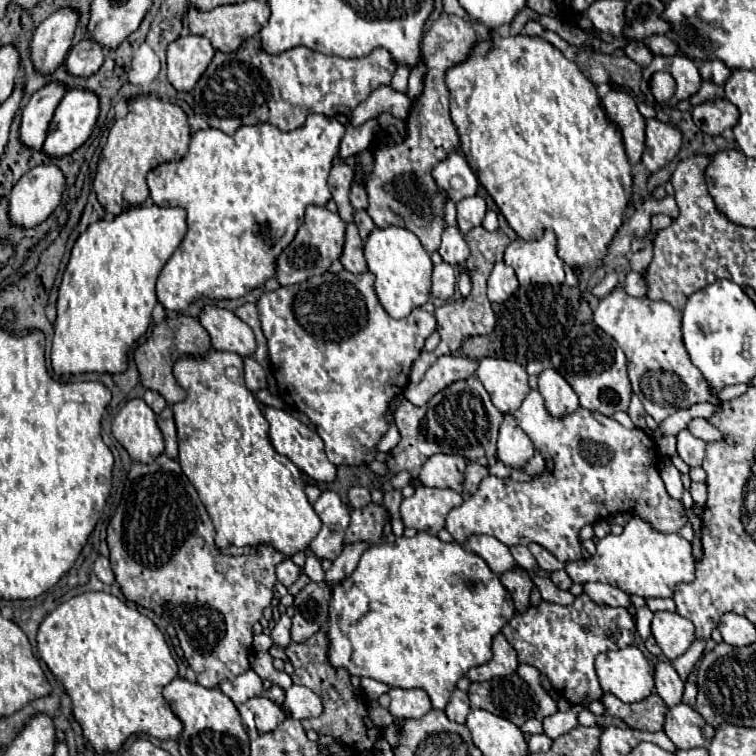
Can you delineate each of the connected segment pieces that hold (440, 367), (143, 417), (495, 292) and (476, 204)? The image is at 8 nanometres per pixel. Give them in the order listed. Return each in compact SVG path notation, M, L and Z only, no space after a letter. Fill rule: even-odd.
M445 355L439 357L433 367L427 369L425 377L417 385L409 385L403 395L413 403L413 405L425 405L435 393L441 389L449 387L451 383L459 379L469 379L477 371L477 361L469 357L455 357L455 355Z
M131 399L113 419L113 435L133 461L151 463L165 451L157 415L143 399Z
M497 263L493 267L487 285L489 285L489 301L493 301L493 303L507 301L519 287L515 271L505 263Z
M475 195L475 197L461 199L457 205L457 223L461 233L467 233L469 229L479 227L485 219L485 213L487 213L487 205L483 197Z

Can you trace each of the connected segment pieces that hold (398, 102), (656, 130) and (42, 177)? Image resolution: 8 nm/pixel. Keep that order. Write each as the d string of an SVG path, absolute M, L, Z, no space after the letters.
M381 85L363 103L359 103L353 109L351 125L359 127L359 125L363 125L365 121L377 117L383 111L391 113L395 119L405 119L409 109L411 109L411 99L407 95L397 93L391 87L387 87L387 85Z
M655 117L647 119L645 135L647 137L645 137L643 165L647 167L647 173L655 173L677 157L683 143L683 135L675 125L663 123Z
M33 167L11 191L11 221L21 227L35 227L43 223L61 203L63 191L65 175L59 167Z

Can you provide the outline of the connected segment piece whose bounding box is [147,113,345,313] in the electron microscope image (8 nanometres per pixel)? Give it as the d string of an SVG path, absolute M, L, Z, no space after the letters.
M311 115L307 117L307 123L295 131L283 133L279 131L275 125L269 123L261 123L261 125L253 125L253 127L241 127L235 135L225 135L219 129L205 129L205 131L197 131L191 137L189 143L189 151L181 161L171 161L171 163L163 163L155 169L149 171L147 175L147 185L151 191L151 199L155 205L159 207L181 207L187 211L187 225L189 231L185 235L185 239L181 241L181 245L177 247L177 251L173 253L173 257L167 261L167 265L163 267L159 279L157 279L157 297L161 301L161 305L167 311L175 311L181 313L185 311L193 301L201 299L201 297L209 297L209 299L239 299L243 297L247 291L261 287L267 279L275 277L277 273L277 257L281 255L281 251L293 241L297 229L303 223L303 215L305 215L305 207L307 205L325 205L331 199L331 191L327 187L327 177L333 165L335 155L339 153L339 141L345 135L345 125L341 125L337 119L327 117L327 115Z

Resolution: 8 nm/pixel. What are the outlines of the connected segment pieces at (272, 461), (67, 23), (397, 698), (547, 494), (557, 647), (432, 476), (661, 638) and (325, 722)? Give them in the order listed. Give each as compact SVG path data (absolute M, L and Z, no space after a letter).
M211 349L201 359L181 357L175 363L173 373L185 391L185 401L173 405L177 423L178 459L183 473L195 485L199 499L203 501L215 525L215 545L219 549L229 545L271 545L285 557L293 557L295 553L305 551L323 523L305 497L301 471L291 461L287 461L287 457L279 455L269 441L269 423L261 413L259 401L247 389L243 379L243 359L235 353L221 353Z
M61 7L37 27L31 43L31 59L39 73L53 73L59 65L63 65L65 55L71 49L77 23L79 11Z
M391 689L391 715L397 719L419 719L431 711L431 699L423 689Z
M531 391L525 397L523 405L513 413L513 417L519 423L519 427L527 433L527 437L533 441L535 449L545 457L545 471L541 473L539 479L527 483L517 483L513 479L499 479L493 475L483 479L479 485L479 493L471 495L463 505L451 509L451 513L447 515L445 529L453 535L455 541L467 543L471 535L491 535L509 547L519 543L523 545L539 543L545 549L551 549L551 553L559 561L577 561L579 557L589 555L583 549L581 541L577 539L579 527L597 523L605 515L629 511L631 515L641 517L661 533L677 533L687 523L681 501L671 499L659 475L661 457L657 453L657 445L653 437L645 435L641 429L625 429L615 419L605 417L601 413L591 413L581 407L563 419L555 419L547 413L539 391Z
M583 593L569 607L547 603L547 601L543 603L543 600L538 607L529 605L525 613L515 612L513 619L503 627L501 633L505 635L505 639L509 641L509 645L517 651L519 663L529 663L529 665L537 667L539 673L543 673L551 681L553 689L559 695L563 695L567 701L571 701L573 705L577 705L583 699L587 699L587 701L603 699L603 691L601 691L601 685L599 685L599 679L597 679L597 671L595 671L595 657L599 653L613 651L613 649L623 649L627 645L631 645L633 639L635 639L637 629L635 629L633 617L629 615L627 609L597 605L595 601L591 601Z
M435 455L429 457L427 463L421 469L419 481L421 485L431 485L431 487L447 487L463 495L463 469L467 461L463 457L455 455Z
M667 611L655 613L651 631L657 645L661 647L661 651L665 653L669 661L683 655L691 647L691 643L697 639L693 623L681 617L679 613L667 613Z
M319 631L317 635L313 635L311 639L307 639L303 643L291 643L285 649L285 653L287 653L287 657L291 659L291 663L295 667L295 675L291 679L295 683L299 683L299 685L307 685L323 701L323 713L319 717L315 717L315 719L303 719L301 721L303 727L341 741L343 745L351 747L353 753L375 751L375 743L381 737L381 729L375 727L373 721L369 719L367 701L359 693L359 689L355 689L351 685L349 673L343 667L333 667L329 663L329 639L327 639L327 633Z

